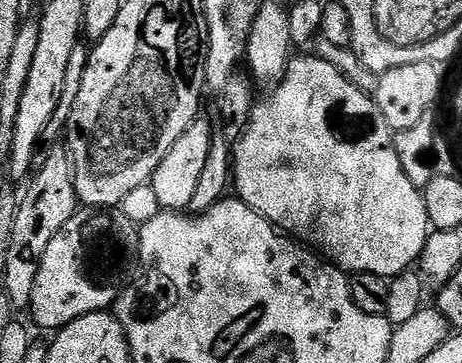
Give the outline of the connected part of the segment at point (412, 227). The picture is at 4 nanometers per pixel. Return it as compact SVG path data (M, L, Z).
M318 54L312 56L292 55L287 63L283 79L270 89L267 97L260 99L251 112L251 120L247 129L239 137L233 148L233 192L240 200L244 200L257 214L261 214L270 224L274 224L280 233L294 238L298 243L314 250L322 259L332 263L336 268L348 274L364 272L378 276L400 276L418 261L429 233L432 231L429 214L425 210L423 193L413 186L401 170L401 161L397 158L395 137L385 118L381 118L381 110L375 105L370 95L363 93L343 76L337 67L325 61Z

